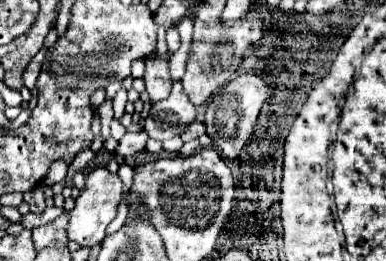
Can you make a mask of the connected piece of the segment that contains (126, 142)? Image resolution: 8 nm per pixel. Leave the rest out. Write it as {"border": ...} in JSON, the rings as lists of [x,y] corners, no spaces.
{"border":[[[145,131],[125,133],[125,135],[119,139],[119,145],[117,145],[117,149],[115,149],[115,155],[119,155],[121,159],[127,159],[127,157],[135,155],[137,151],[143,151],[147,139],[149,139],[149,135],[147,135]]]}

